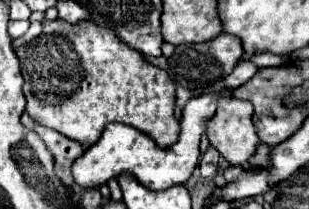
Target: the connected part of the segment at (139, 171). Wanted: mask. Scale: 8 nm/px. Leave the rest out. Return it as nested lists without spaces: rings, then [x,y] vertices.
[[[222,89],[218,93],[192,97],[182,111],[180,139],[176,141],[176,145],[168,147],[168,151],[156,147],[156,143],[148,135],[144,135],[138,129],[132,129],[130,125],[108,123],[102,137],[72,163],[74,181],[82,189],[94,189],[94,187],[106,185],[110,179],[114,179],[122,173],[132,173],[144,187],[148,187],[152,191],[160,191],[160,189],[168,189],[172,185],[186,183],[190,179],[196,163],[198,163],[198,155],[200,155],[198,145],[200,145],[202,129],[206,129],[206,123],[216,113],[218,99],[224,95],[232,97],[232,89]]]

